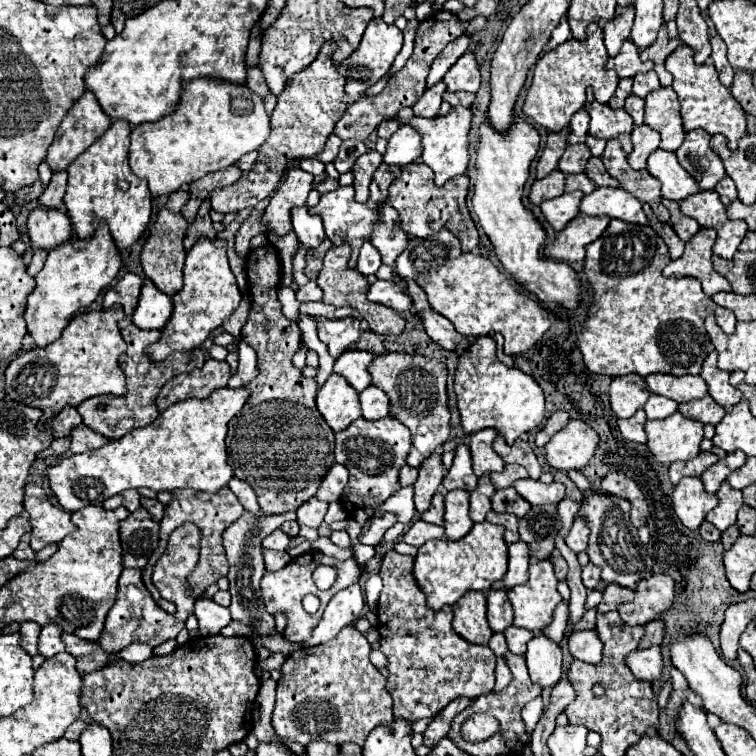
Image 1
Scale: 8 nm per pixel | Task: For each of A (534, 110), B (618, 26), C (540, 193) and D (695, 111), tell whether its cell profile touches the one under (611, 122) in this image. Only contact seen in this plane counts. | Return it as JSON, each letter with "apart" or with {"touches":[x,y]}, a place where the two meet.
{"A":{"touches":[585,95]},"B":"apart","C":"apart","D":"apart"}

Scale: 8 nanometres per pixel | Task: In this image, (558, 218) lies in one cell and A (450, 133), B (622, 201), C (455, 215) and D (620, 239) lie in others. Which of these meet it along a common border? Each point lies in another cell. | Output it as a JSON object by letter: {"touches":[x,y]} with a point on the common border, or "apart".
{"A":"apart","B":{"touches":[580,203]},"C":"apart","D":"apart"}

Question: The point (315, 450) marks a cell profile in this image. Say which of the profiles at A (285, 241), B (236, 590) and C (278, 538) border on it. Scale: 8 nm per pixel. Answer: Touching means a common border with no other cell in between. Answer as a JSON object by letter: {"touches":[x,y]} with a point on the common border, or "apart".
{"A":{"touches":[279,259]},"B":{"touches":[280,513]},"C":"apart"}

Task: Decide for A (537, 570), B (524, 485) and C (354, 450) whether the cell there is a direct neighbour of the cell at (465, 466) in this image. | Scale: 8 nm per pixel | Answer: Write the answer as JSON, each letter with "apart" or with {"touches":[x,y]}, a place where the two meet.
{"A":"apart","B":"apart","C":"apart"}

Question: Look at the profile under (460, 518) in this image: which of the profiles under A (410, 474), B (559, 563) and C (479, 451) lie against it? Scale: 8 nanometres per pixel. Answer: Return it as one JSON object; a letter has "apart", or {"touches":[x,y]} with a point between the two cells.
{"A":"apart","B":"apart","C":"apart"}

